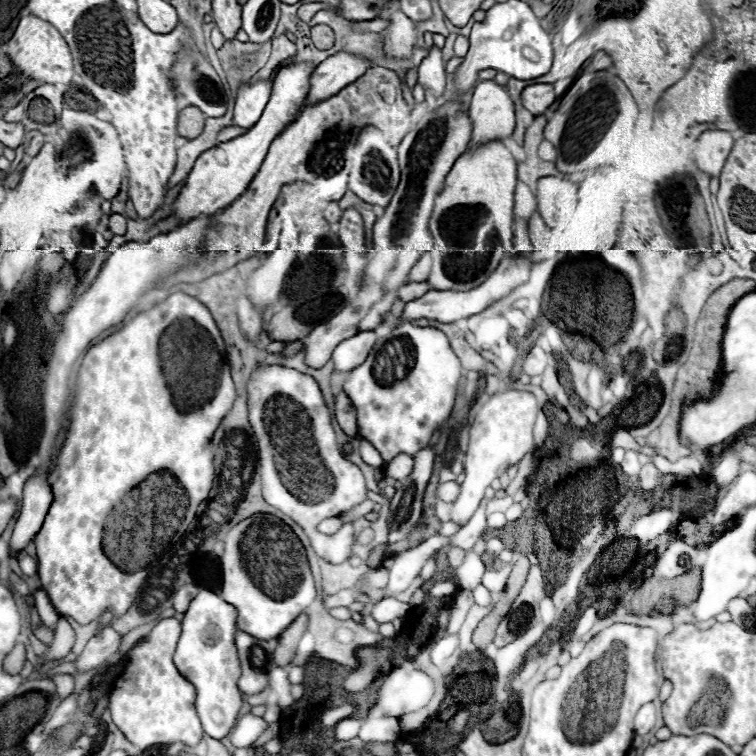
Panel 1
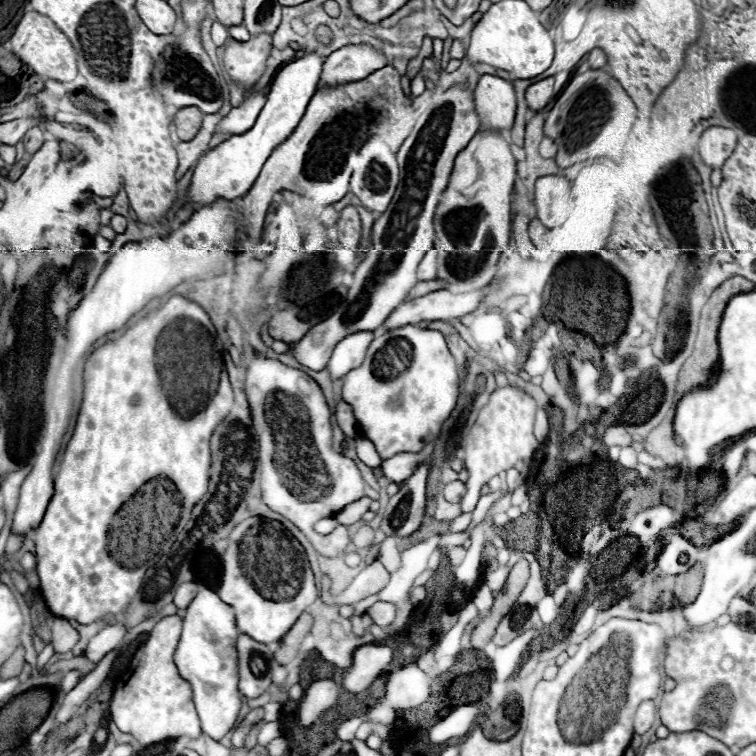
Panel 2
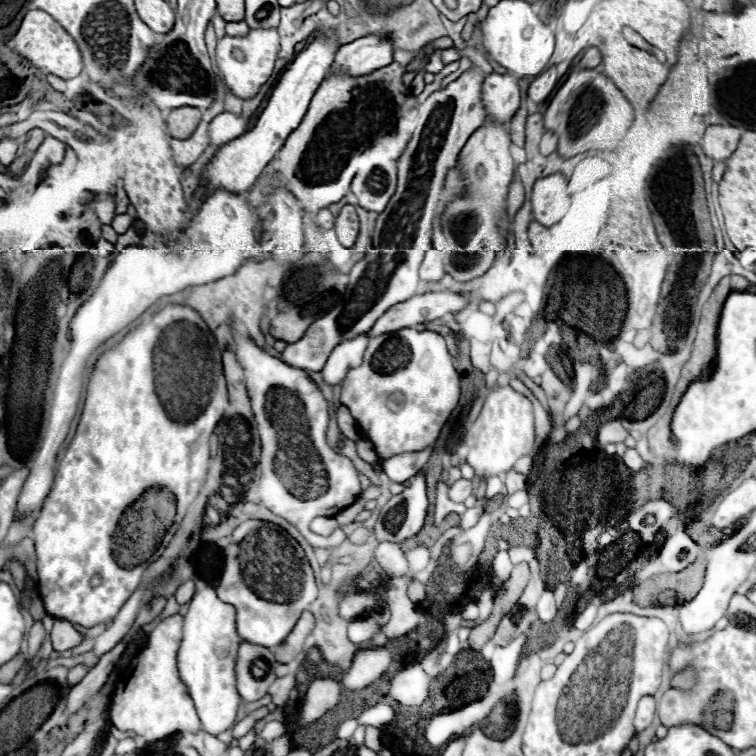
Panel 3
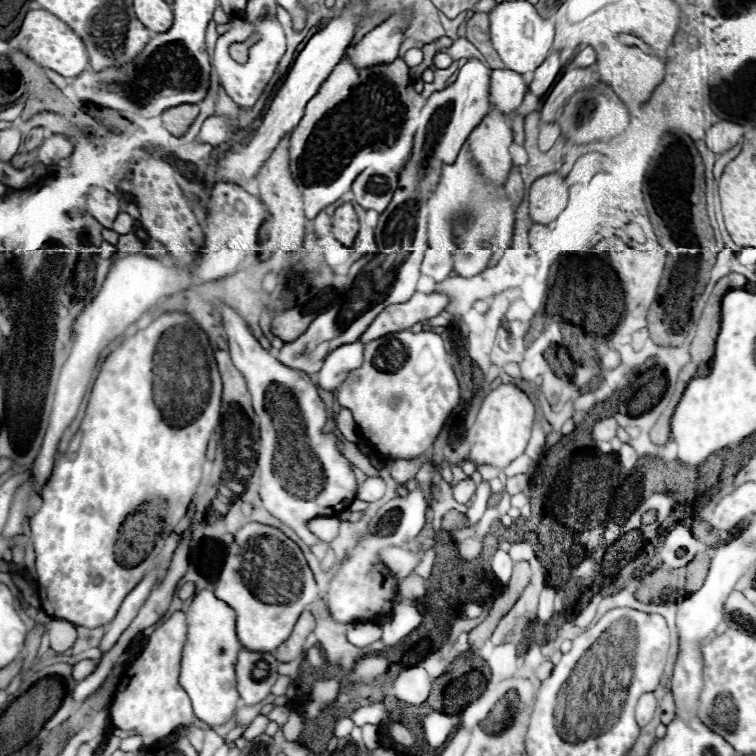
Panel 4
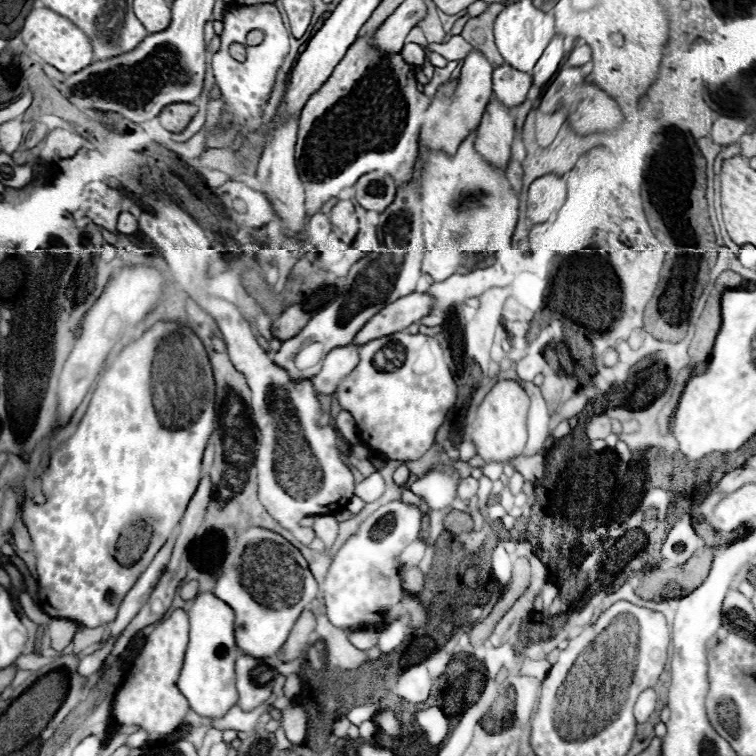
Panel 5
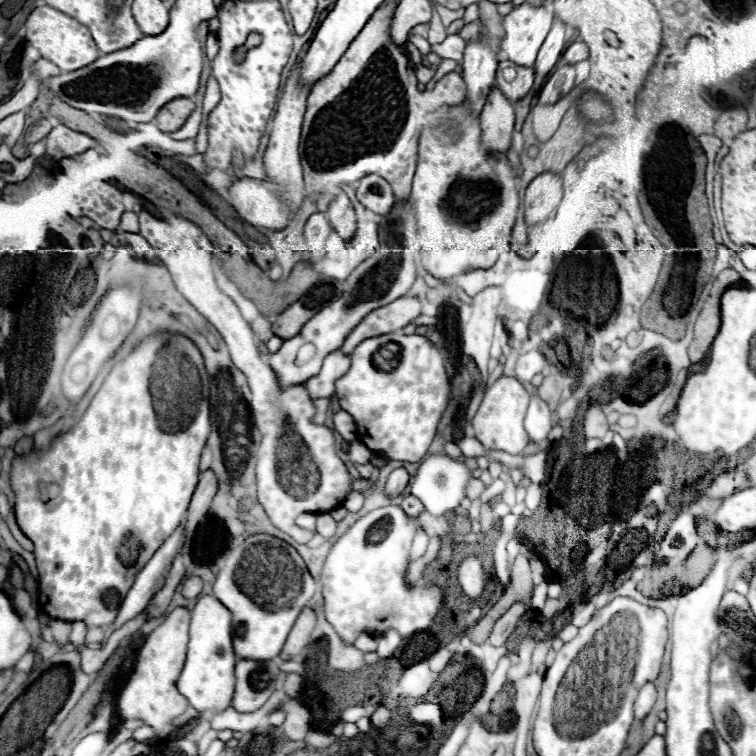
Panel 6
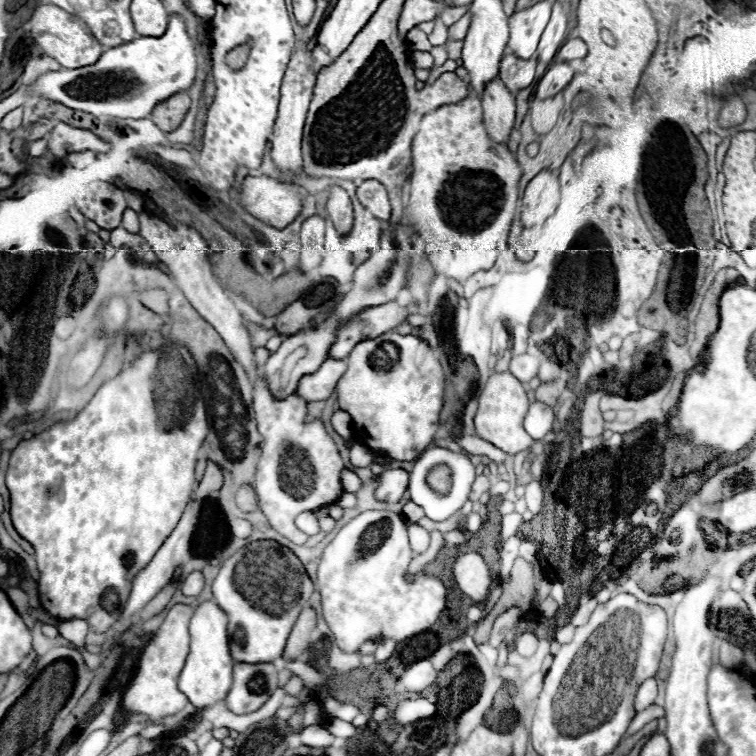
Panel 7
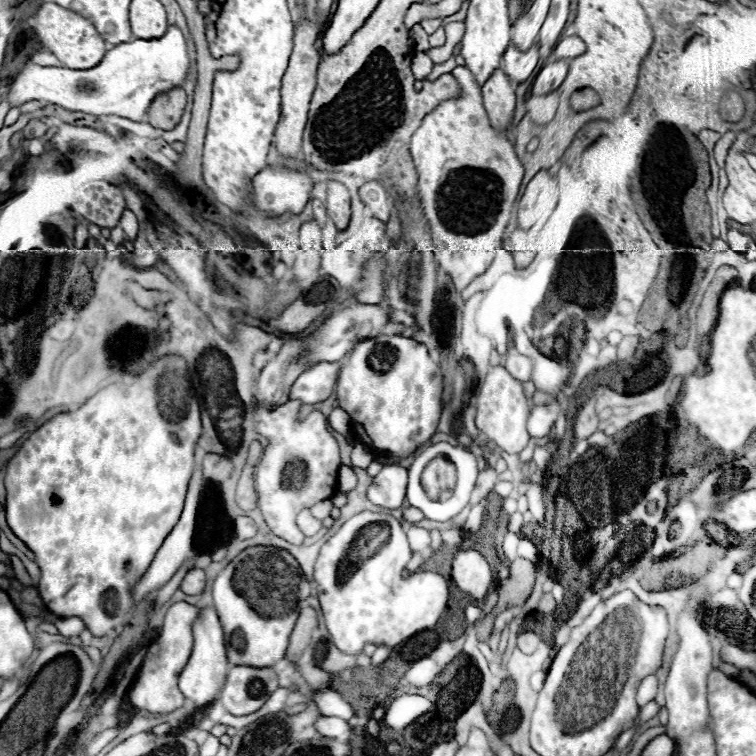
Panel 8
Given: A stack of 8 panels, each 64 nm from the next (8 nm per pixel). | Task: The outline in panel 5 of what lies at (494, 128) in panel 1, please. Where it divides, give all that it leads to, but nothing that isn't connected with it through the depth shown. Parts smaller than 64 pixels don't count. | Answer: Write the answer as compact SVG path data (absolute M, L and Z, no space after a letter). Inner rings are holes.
M502 64L494 70L494 94L500 98L508 108L518 106L526 100L526 94L532 86L532 76L528 72L520 72L510 64Z

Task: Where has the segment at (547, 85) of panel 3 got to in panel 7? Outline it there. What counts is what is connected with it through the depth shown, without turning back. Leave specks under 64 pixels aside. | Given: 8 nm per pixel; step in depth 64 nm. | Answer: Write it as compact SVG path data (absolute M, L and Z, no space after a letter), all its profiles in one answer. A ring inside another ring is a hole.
M554 2L550 22L546 30L542 32L540 44L538 44L538 62L542 66L550 66L556 50L564 44L566 40L566 24L568 24L568 14L562 2Z

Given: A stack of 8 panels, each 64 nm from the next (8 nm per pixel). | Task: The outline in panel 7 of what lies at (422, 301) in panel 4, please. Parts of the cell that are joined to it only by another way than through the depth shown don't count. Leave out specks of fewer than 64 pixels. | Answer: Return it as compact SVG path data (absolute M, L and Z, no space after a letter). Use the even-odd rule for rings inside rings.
M388 302L382 306L370 306L362 312L358 312L356 316L352 316L350 320L342 322L336 330L336 340L328 350L328 358L346 358L352 348L368 338L376 338L384 332L388 332L390 328L402 324L408 316L408 310Z

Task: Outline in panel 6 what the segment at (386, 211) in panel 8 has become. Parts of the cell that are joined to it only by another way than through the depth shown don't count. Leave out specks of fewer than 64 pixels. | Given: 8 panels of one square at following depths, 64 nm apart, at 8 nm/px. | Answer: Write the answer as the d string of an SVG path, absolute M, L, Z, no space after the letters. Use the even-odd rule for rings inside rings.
M370 174L370 176L364 176L360 182L358 182L358 188L356 188L356 198L372 212L380 214L380 216L386 216L392 206L394 206L394 196L392 196L392 188L390 184L376 176L376 174Z

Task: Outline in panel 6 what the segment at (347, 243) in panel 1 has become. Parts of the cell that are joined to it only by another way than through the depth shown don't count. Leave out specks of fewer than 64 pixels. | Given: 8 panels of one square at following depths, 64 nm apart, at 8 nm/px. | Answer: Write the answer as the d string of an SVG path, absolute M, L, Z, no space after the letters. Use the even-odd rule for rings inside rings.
M344 192L336 194L336 198L330 202L328 220L330 220L332 228L338 232L340 238L350 240L354 236L354 232L356 232L356 214L354 214L354 208L352 208L352 204L350 204L350 200Z

